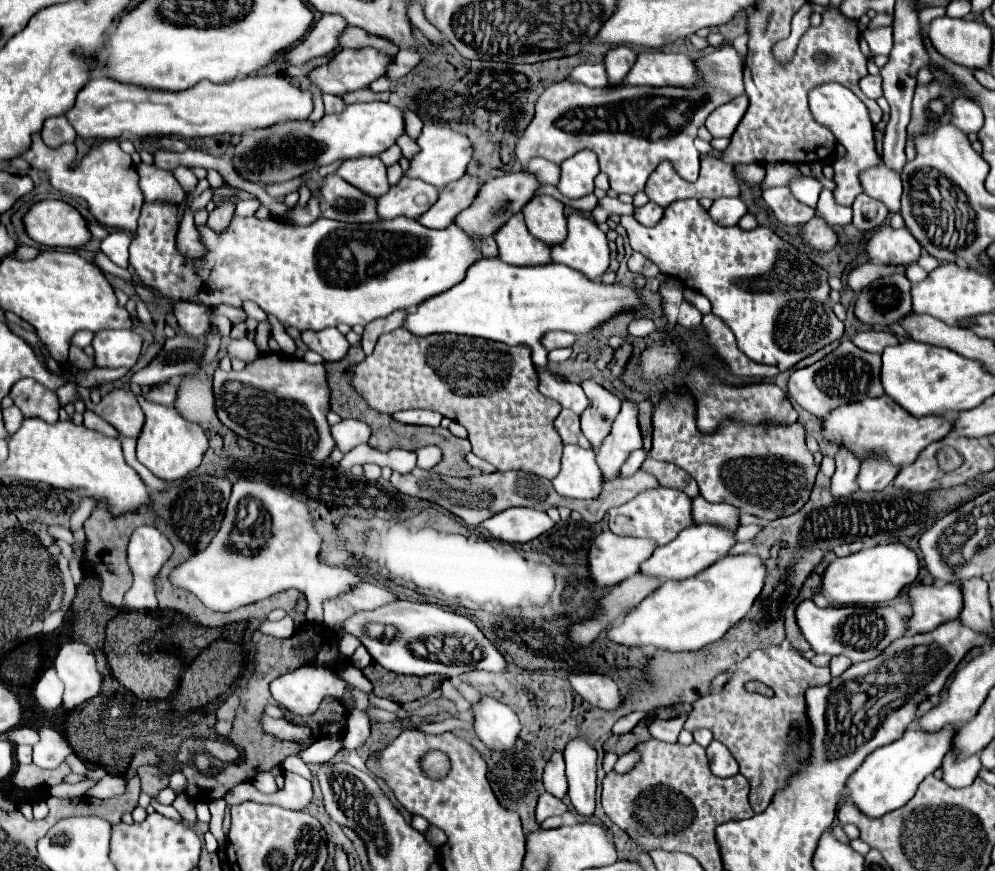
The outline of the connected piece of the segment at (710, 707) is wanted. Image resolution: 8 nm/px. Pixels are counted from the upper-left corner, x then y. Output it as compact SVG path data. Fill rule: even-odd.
M789 644L781 646L771 646L767 650L753 650L743 662L735 666L735 672L727 680L727 684L717 692L717 694L707 694L699 698L693 704L693 710L687 716L685 728L689 732L695 732L699 728L707 728L713 732L713 738L729 748L733 758L739 764L739 772L749 780L751 792L749 792L749 804L755 812L763 812L769 804L769 798L787 784L787 778L797 770L801 762L809 758L809 724L805 716L805 700L803 694L809 686L821 686L829 684L831 674L827 668L817 668L813 666L807 658L803 658L797 650L793 650ZM749 680L759 680L775 690L773 698L765 698L755 692L745 690L745 682Z

